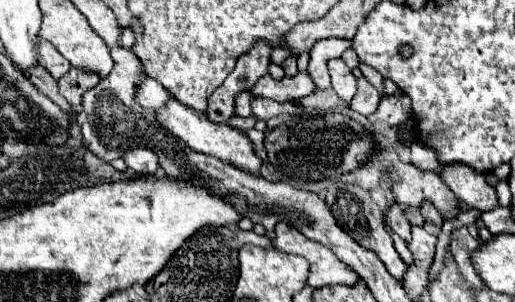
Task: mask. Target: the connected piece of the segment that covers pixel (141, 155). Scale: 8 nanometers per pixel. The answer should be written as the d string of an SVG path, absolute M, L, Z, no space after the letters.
M130 149L124 155L124 161L128 169L132 169L138 175L148 175L158 169L158 157L148 149Z

